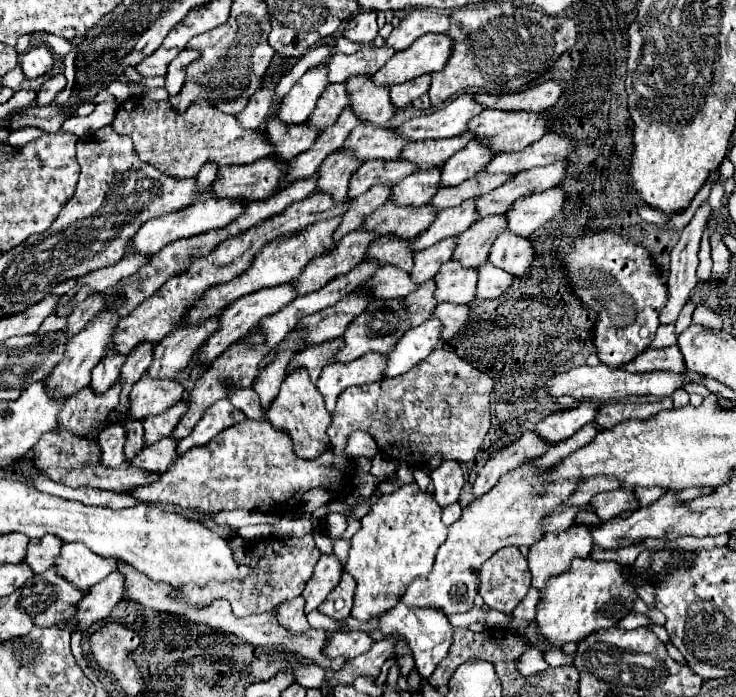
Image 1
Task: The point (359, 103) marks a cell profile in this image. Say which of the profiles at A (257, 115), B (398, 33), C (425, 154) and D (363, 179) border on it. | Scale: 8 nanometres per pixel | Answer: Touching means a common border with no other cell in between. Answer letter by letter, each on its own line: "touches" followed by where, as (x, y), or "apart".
A: apart
B: apart
C: apart
D: apart

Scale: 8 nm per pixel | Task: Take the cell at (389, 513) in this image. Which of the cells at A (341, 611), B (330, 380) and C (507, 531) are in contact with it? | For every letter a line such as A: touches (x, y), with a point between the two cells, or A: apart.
A: touches (355, 589)
B: apart
C: touches (432, 565)

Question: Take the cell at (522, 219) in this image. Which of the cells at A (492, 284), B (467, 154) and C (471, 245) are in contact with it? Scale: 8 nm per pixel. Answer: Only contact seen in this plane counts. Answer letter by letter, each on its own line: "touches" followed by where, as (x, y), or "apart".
A: apart
B: apart
C: touches (505, 222)

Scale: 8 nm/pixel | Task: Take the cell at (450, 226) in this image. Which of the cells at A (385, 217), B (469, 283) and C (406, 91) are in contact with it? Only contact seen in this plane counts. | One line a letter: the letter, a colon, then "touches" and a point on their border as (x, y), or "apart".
A: touches (426, 227)
B: apart
C: apart

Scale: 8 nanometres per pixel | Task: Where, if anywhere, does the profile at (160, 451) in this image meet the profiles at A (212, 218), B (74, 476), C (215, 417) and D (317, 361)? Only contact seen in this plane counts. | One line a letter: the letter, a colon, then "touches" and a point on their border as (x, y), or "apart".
A: apart
B: touches (143, 471)
C: touches (175, 449)
D: apart

